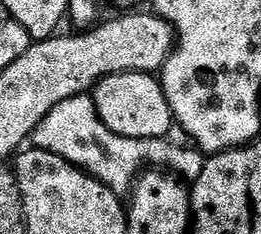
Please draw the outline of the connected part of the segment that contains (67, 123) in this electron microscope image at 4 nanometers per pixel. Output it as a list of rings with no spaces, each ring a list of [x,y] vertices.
[[[90,96],[69,98],[56,104],[56,108],[52,108],[34,130],[32,142],[37,149],[58,154],[63,160],[86,171],[90,177],[97,178],[119,196],[129,195],[134,189],[138,175],[143,173],[147,165],[146,157],[150,157],[154,164],[170,162],[174,158],[173,152],[166,150],[165,141],[125,138],[109,130],[100,120],[94,107],[94,99]]]

